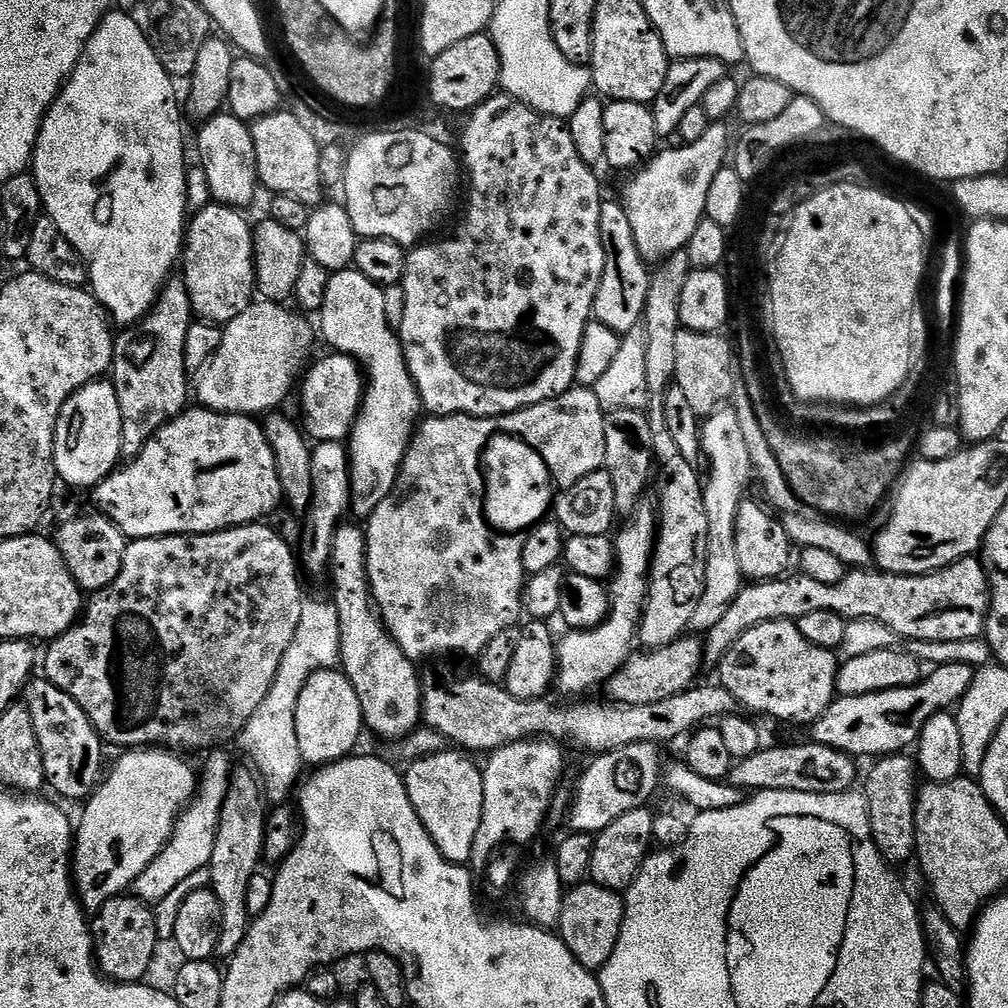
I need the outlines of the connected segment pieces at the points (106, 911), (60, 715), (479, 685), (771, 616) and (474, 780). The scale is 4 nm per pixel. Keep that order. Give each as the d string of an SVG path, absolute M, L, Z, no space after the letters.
M134 894L110 898L91 917L92 950L107 979L118 984L138 984L150 967L157 942L153 909Z
M33 678L29 680L22 697L27 705L30 718L33 719L34 733L37 734L38 746L41 748L42 764L45 767L47 787L53 788L60 796L68 800L87 801L96 791L101 779L100 763L104 760L102 741L96 732L96 727L90 718L58 686L54 686L46 679Z
M432 668L423 673L420 681L422 720L427 727L442 734L445 741L452 743L453 740L457 749L472 754L491 754L507 744L533 738L547 738L553 742L572 739L591 754L622 750L635 744L664 746L667 740L687 737L693 730L737 711L735 698L723 684L703 684L687 688L682 694L674 694L674 698L665 698L663 702L650 702L650 706L576 702L573 708L563 708L560 704L551 704L548 698L519 700L507 688L481 680L476 674L455 676L452 672Z
M975 555L954 562L948 568L927 572L925 576L895 576L879 570L848 570L842 582L826 586L803 574L785 574L774 580L752 582L745 586L738 598L726 610L726 615L703 637L704 662L719 666L724 655L742 638L748 628L771 620L794 620L802 614L830 610L845 620L873 620L882 622L901 641L962 642L978 640L984 635L984 621L988 615L991 592L984 565Z
M445 750L411 761L407 765L408 772L403 773L410 806L414 806L422 826L426 826L426 834L430 834L434 846L438 846L451 864L461 866L471 861L474 838L478 826L482 826L484 774L481 765L471 759L475 760L463 751Z

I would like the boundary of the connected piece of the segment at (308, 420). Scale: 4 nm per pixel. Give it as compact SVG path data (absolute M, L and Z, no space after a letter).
M327 355L303 373L302 383L298 388L300 412L304 415L302 428L309 441L344 442L352 434L356 415L360 412L360 403L364 401L366 377L360 365L351 356Z

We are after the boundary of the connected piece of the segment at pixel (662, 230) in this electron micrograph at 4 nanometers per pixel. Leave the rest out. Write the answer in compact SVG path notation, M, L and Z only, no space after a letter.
M724 122L709 123L698 142L657 151L625 186L622 203L626 218L630 218L630 230L634 230L634 246L638 246L645 264L655 266L670 258L670 254L685 251L694 230L706 219L704 211L710 186L718 170L725 168L730 160L728 126Z

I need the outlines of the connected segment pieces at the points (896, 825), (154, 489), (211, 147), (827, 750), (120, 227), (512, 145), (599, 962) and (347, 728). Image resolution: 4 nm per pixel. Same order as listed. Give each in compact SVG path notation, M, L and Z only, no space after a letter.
M897 754L895 756L881 756L875 761L876 764L868 772L868 777L863 777L862 791L866 798L868 817L870 818L870 830L872 840L878 846L882 858L887 860L889 865L904 864L910 861L916 854L916 793L918 783L918 765L911 755Z
M199 406L189 407L172 419L166 426L162 426L146 442L137 456L131 457L127 462L121 463L116 471L111 472L100 485L94 490L96 496L95 507L103 515L108 516L122 534L132 540L142 538L154 538L155 536L187 536L202 532L221 532L227 528L236 528L239 524L254 524L263 521L276 507L281 507L282 497L280 494L280 479L278 478L278 466L274 462L274 450L266 442L266 434L263 427L251 416L235 416L225 412L211 412L208 408Z
M217 114L203 121L200 128L199 167L204 168L212 191L212 200L228 204L232 208L247 209L247 204L256 196L258 177L256 155L251 127L231 114Z
M807 743L788 744L785 748L761 747L760 751L750 754L750 758L733 763L727 783L744 789L748 794L766 790L794 790L802 794L842 794L857 787L857 761L853 757L830 746Z
M112 10L109 11L107 16L104 16L100 20L100 25L94 30L94 34L86 42L84 52L80 56L80 61L77 62L76 68L64 82L64 87L61 88L59 94L56 96L56 101L48 107L48 113L44 116L43 122L40 124L40 133L36 139L36 149L32 151L32 162L30 165L31 175L36 178L36 185L38 186L38 194L42 198L44 203L44 212L54 222L54 226L58 226L58 230L62 230L62 234L66 238L66 242L70 242L70 246L74 246L74 250L78 250L78 254L83 258L84 263L88 266L88 284L90 285L90 291L95 296L97 302L108 313L111 323L119 326L131 326L133 324L139 324L141 318L148 313L154 305L156 305L156 299L160 297L160 290L164 287L165 282L173 275L172 267L179 265L182 260L182 253L184 250L184 238L186 235L186 217L189 215L189 208L187 206L187 174L189 171L189 165L184 165L184 124L180 121L180 112L182 116L182 104L176 101L176 88L177 85L172 79L172 75L165 70L162 66L162 62L158 62L158 54L154 54L154 50L150 46L148 41L148 33L140 24L135 20L135 15L129 14L127 11Z
M494 94L486 102L482 102L473 108L467 117L468 125L464 128L464 133L460 136L459 155L462 157L462 168L468 171L468 205L464 208L464 217L460 220L460 225L456 228L456 233L449 240L444 240L441 244L421 243L413 247L408 252L408 261L404 271L402 287L404 290L404 309L402 310L402 322L398 325L398 335L400 345L404 351L404 361L410 370L410 374L416 383L416 389L420 395L420 402L425 413L432 416L504 416L507 412L517 412L519 408L529 408L531 404L541 404L547 400L558 398L562 393L573 387L576 379L576 362L578 360L578 350L582 346L582 334L586 330L589 320L593 319L592 307L598 294L598 286L602 282L602 270L604 269L604 247L602 246L602 230L600 229L600 184L596 181L593 165L582 162L578 158L578 149L574 146L574 138L570 138L570 130L567 123L558 116L543 116L540 112L535 112L530 106L526 106L522 101L516 100L507 94Z
M583 882L565 891L558 935L570 954L578 958L580 965L596 974L606 966L606 962L610 962L618 934L622 934L623 921L624 897L619 891L603 888L593 882Z
M323 668L310 674L298 694L294 721L301 758L308 766L335 764L337 760L353 755L357 751L360 732L365 731L358 694L354 694L354 686L350 686L343 671L336 668Z

